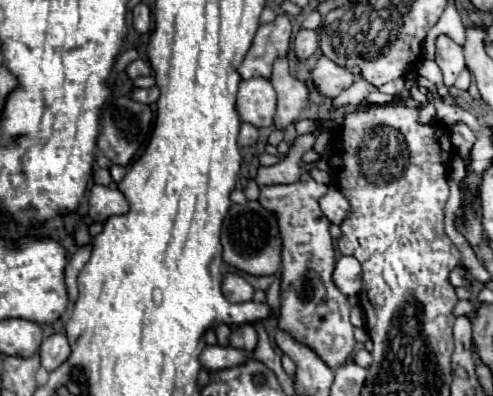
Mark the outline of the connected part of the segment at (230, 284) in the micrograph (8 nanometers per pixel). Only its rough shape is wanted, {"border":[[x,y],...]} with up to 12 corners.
{"border":[[226,274],[228,302],[250,302],[254,288],[238,274]]}

